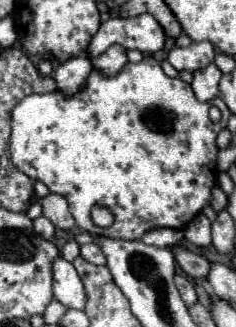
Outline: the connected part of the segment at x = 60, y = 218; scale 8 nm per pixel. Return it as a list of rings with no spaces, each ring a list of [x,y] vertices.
[[[49,193],[47,197],[41,199],[41,203],[43,203],[43,215],[45,215],[57,229],[65,229],[65,231],[67,231],[67,229],[75,227],[75,219],[73,219],[73,215],[71,215],[71,211],[69,211],[69,205],[67,205],[65,197]]]

